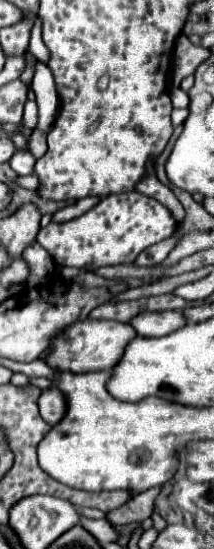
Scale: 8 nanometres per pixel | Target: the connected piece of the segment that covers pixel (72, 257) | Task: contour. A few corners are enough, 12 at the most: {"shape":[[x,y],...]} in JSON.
{"shape":[[111,194],[37,242],[59,266],[133,262],[177,220],[145,194]]}

